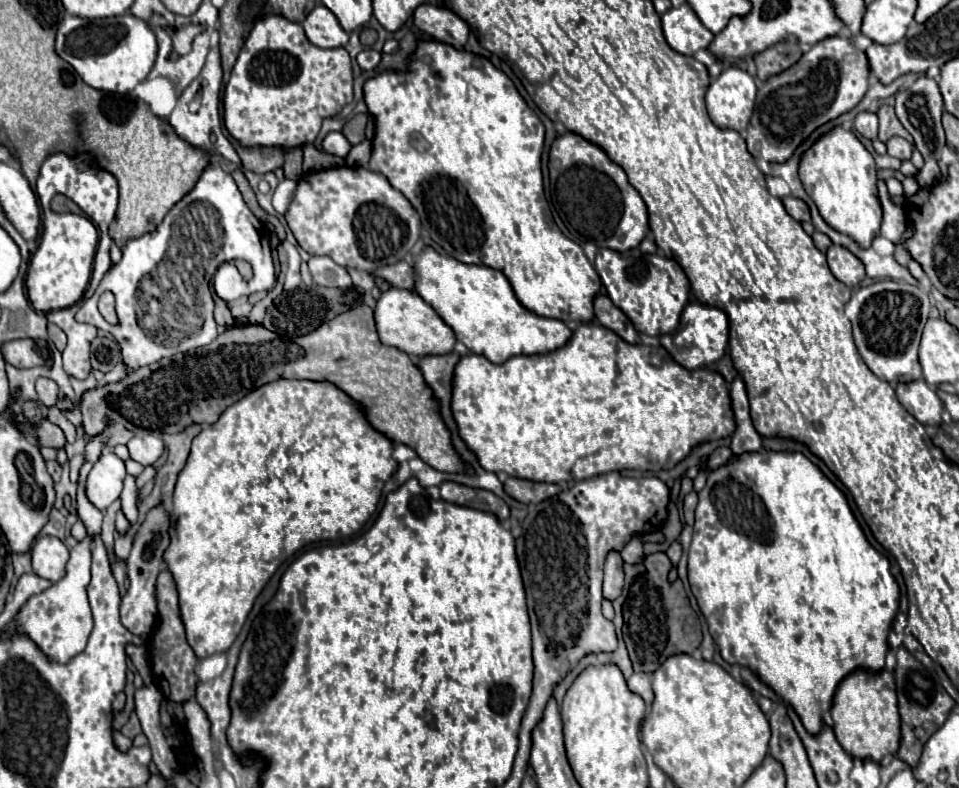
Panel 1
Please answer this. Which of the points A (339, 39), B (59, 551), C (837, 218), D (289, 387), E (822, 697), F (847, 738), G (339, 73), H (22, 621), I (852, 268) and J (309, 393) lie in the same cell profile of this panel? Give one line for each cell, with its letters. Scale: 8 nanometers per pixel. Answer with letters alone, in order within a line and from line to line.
A
B
C
D J
E
F
G
H
I

